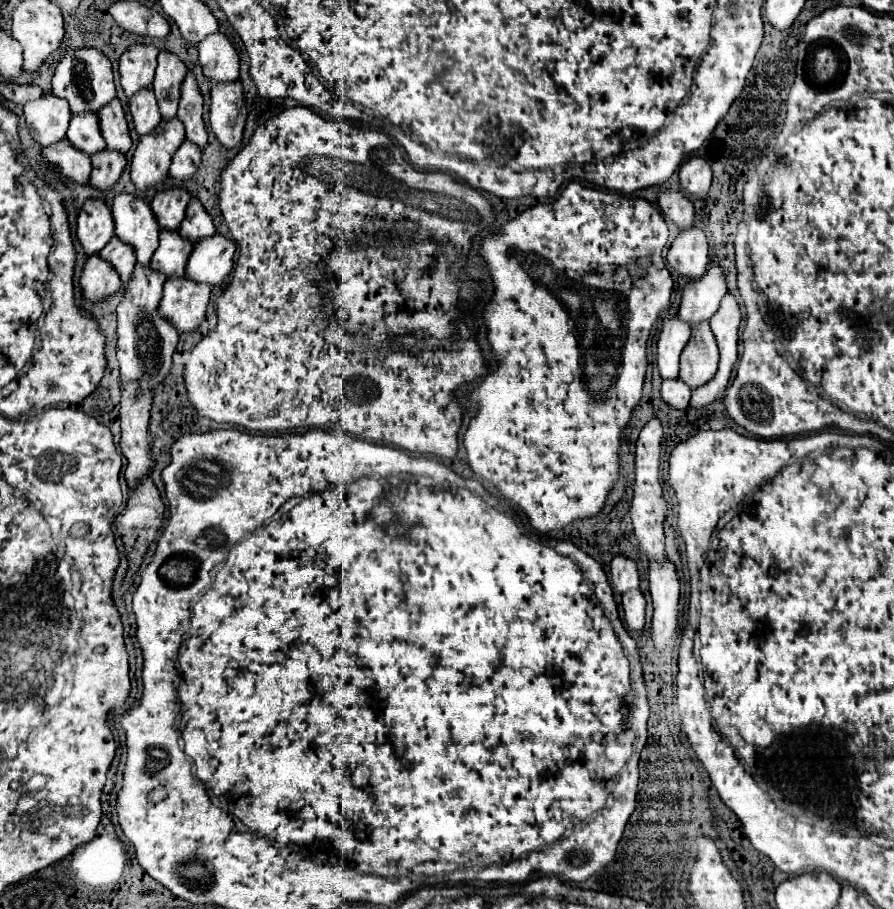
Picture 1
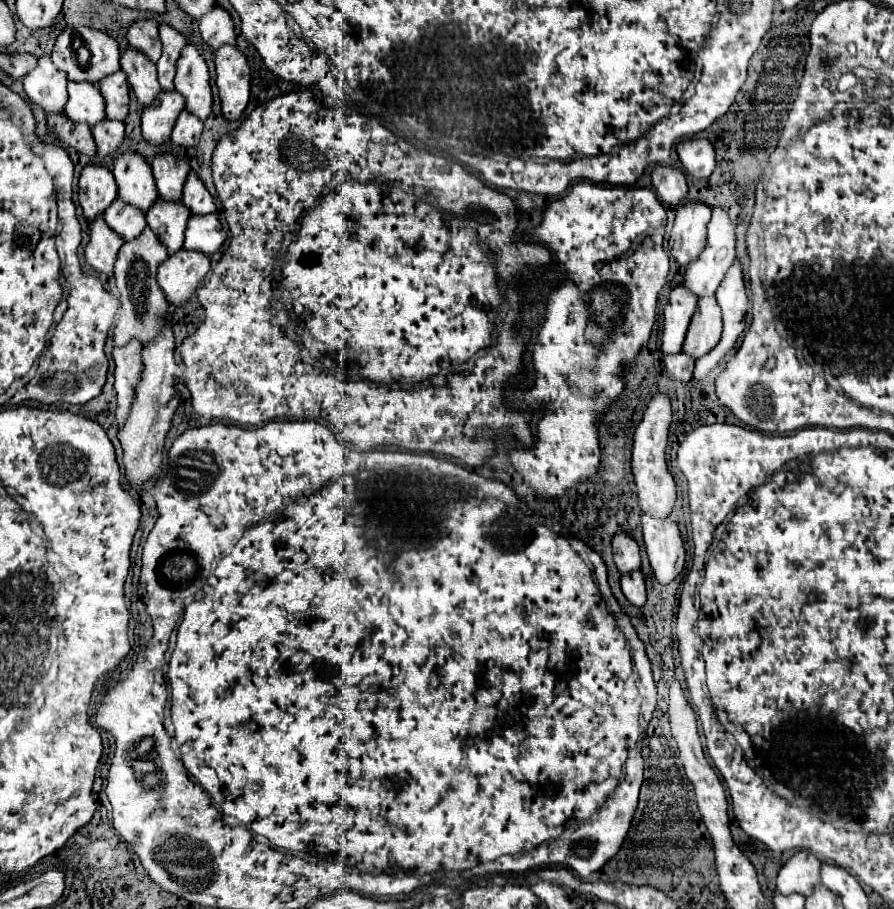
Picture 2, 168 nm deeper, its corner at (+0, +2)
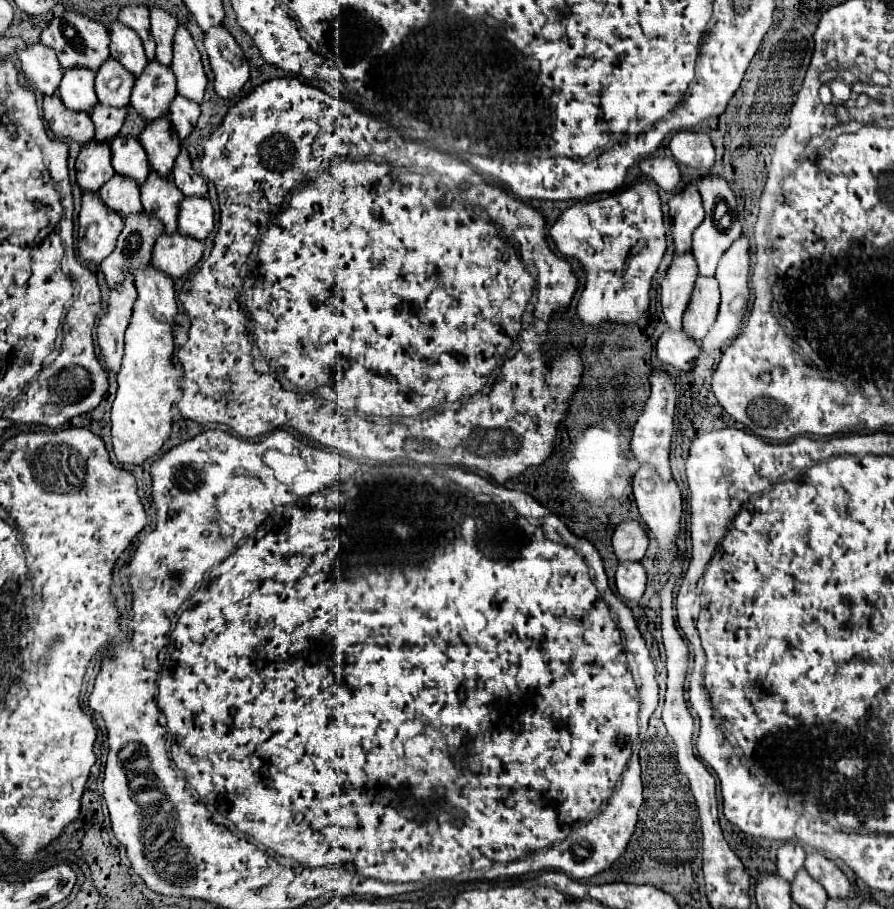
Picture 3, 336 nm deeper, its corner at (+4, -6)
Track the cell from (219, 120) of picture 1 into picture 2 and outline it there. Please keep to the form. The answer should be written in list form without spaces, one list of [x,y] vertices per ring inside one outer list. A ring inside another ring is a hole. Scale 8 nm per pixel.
[[[220,46],[214,52],[216,84],[222,100],[222,114],[228,120],[238,120],[250,98],[250,66],[246,56],[236,46]]]

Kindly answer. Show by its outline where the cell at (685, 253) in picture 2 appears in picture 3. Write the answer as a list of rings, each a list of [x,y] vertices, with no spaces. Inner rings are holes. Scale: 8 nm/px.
[[[688,186],[680,194],[670,198],[670,220],[672,220],[672,240],[674,254],[686,254],[692,246],[692,232],[704,220],[704,208],[696,186]]]

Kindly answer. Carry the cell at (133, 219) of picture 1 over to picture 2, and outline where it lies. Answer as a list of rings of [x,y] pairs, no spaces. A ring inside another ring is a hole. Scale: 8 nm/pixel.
[[[136,152],[116,154],[112,172],[118,184],[118,198],[124,198],[124,202],[132,202],[132,206],[148,212],[152,202],[158,198],[158,190],[154,184],[152,166],[146,158]]]

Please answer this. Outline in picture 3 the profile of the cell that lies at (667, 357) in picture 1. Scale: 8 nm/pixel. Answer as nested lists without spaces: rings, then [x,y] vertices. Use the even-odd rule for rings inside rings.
[[[692,252],[672,260],[660,286],[662,312],[670,330],[682,330],[682,316],[690,304],[696,278],[696,260]]]

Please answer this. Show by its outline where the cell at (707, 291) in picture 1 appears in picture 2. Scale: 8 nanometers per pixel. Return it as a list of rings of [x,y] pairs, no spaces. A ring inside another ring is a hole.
[[[714,208],[706,230],[706,246],[700,256],[688,264],[684,284],[700,298],[714,294],[728,270],[728,264],[736,258],[734,244],[736,232],[732,220],[724,210]]]

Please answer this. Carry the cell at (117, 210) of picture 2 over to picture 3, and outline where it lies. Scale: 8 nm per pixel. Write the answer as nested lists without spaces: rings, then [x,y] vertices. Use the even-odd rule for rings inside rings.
[[[114,174],[114,178],[102,186],[98,196],[112,212],[118,212],[122,218],[128,214],[142,214],[140,190],[136,182],[122,178],[120,174]]]

